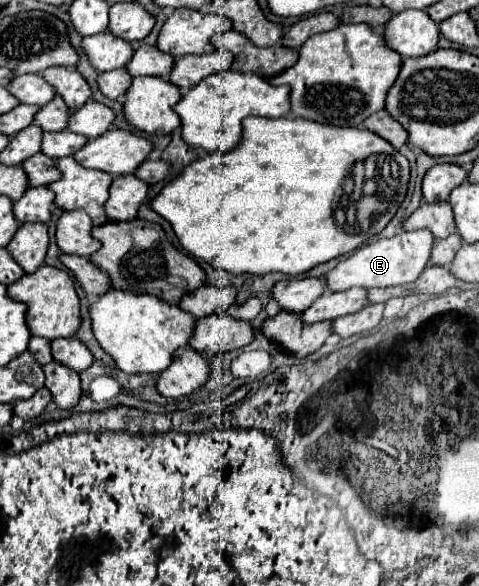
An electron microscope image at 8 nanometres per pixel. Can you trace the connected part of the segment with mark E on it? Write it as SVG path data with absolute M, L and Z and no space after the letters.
M428 229L418 231L400 231L390 239L378 239L374 243L358 247L346 259L342 259L328 275L326 283L330 291L344 291L350 287L392 287L392 285L406 285L426 269L430 255L432 255L434 235Z

